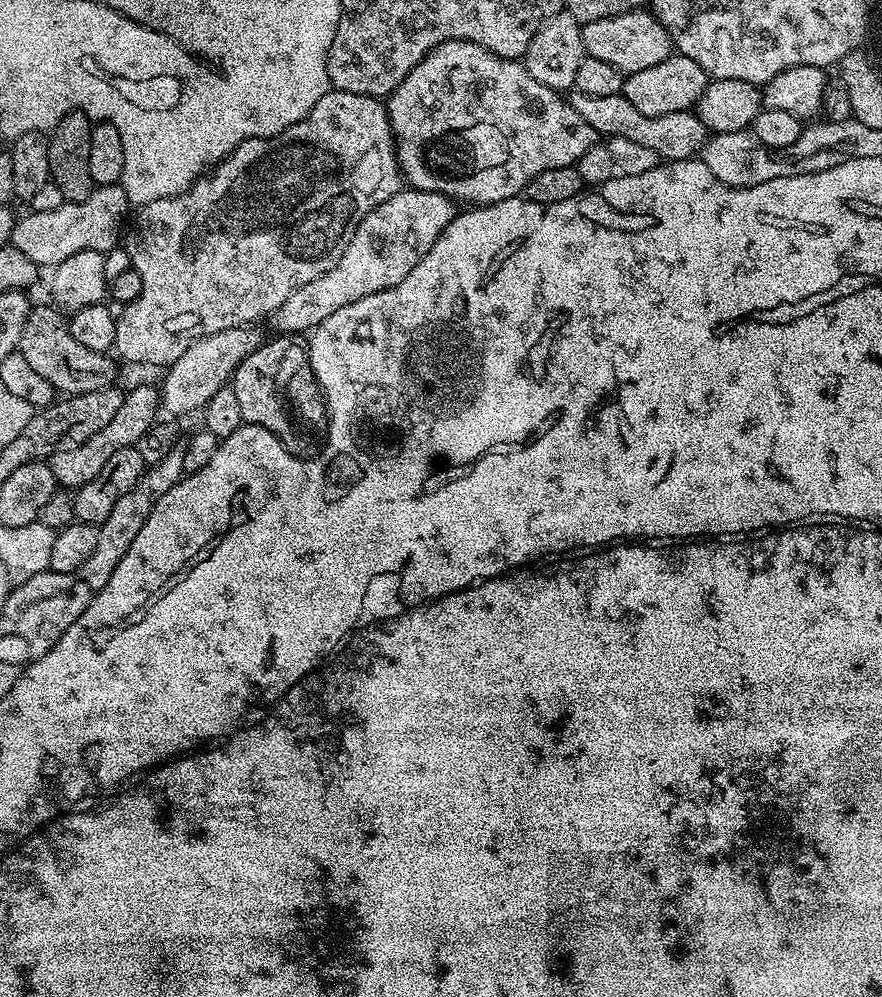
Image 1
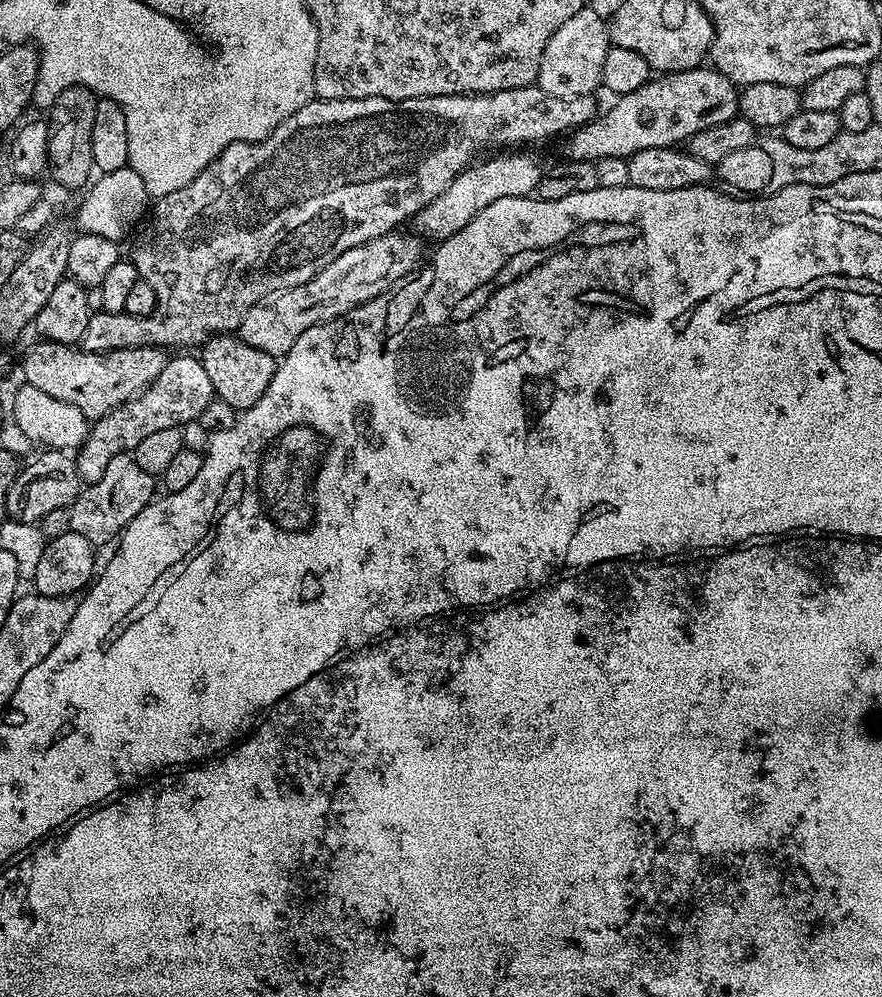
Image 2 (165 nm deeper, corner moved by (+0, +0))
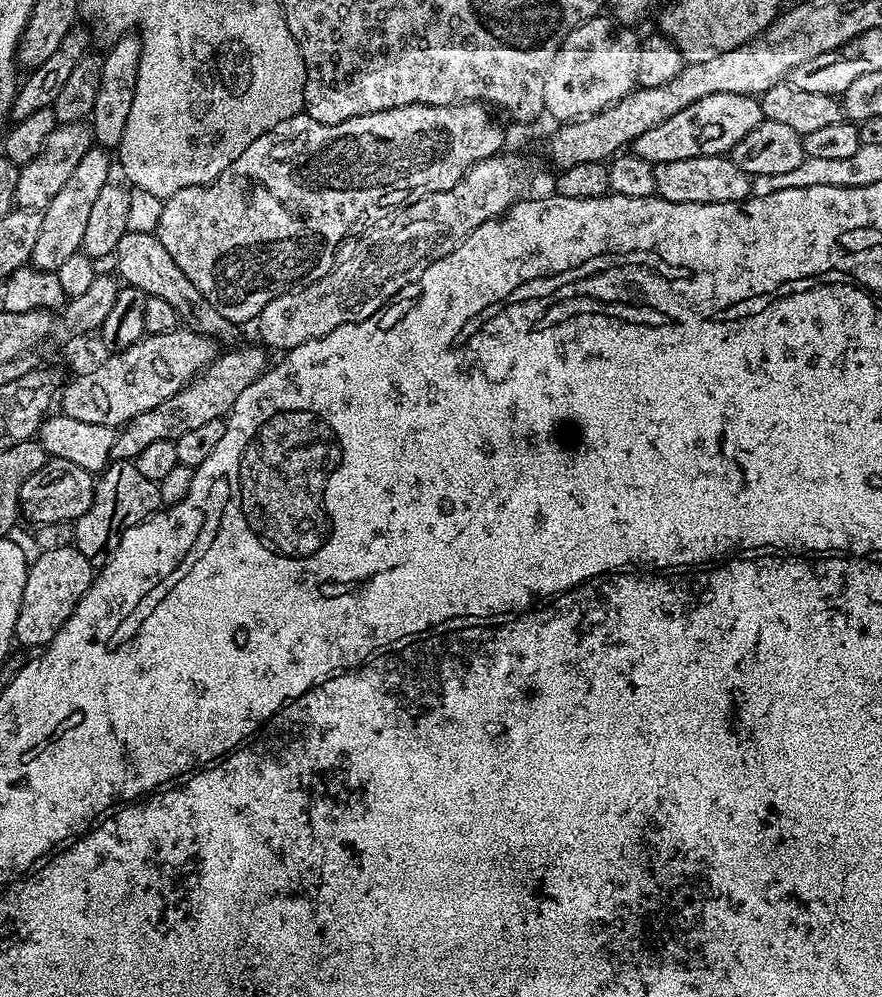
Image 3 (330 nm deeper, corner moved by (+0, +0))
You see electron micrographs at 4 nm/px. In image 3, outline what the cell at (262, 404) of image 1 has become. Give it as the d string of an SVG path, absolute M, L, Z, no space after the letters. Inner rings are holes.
M125 232L122 242L118 242L114 253L116 260L115 271L119 279L129 288L137 288L154 298L162 298L164 301L176 308L177 317L194 332L201 332L203 336L209 336L211 340L223 342L232 340L238 332L237 325L231 320L222 318L206 298L202 298L202 290L178 270L178 262L166 254L166 246L151 232Z

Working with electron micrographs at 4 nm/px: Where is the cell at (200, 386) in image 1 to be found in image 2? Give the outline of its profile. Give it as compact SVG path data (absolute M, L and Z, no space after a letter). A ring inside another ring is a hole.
M404 230L387 232L386 235L374 238L362 246L354 246L350 250L338 254L338 258L334 258L334 262L330 262L330 266L318 270L318 274L314 274L314 278L310 278L310 282L302 282L298 286L290 286L286 290L274 290L274 294L266 294L266 298L254 302L254 306L250 306L250 310L242 318L238 329L240 339L245 340L250 346L254 346L254 350L266 350L266 354L280 358L290 350L290 346L294 346L294 342L298 342L298 338L302 338L302 334L306 334L306 330L310 330L310 326L318 326L325 324L328 320L336 320L340 316L345 316L352 308L369 304L371 300L380 300L383 297L383 292L391 293L399 285L396 284L399 280L406 279L415 270L424 248L419 244L421 241L415 235L412 236L407 236Z

